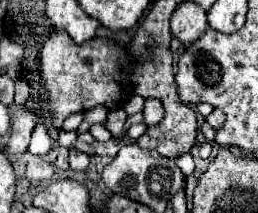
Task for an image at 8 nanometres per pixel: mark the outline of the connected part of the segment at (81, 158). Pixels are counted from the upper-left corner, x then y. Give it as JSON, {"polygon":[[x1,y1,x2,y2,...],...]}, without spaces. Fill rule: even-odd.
{"polygon":[[75,148,69,150,69,166,71,166,73,170,85,170,87,164,89,164,89,156,87,156,85,152,75,150]]}

